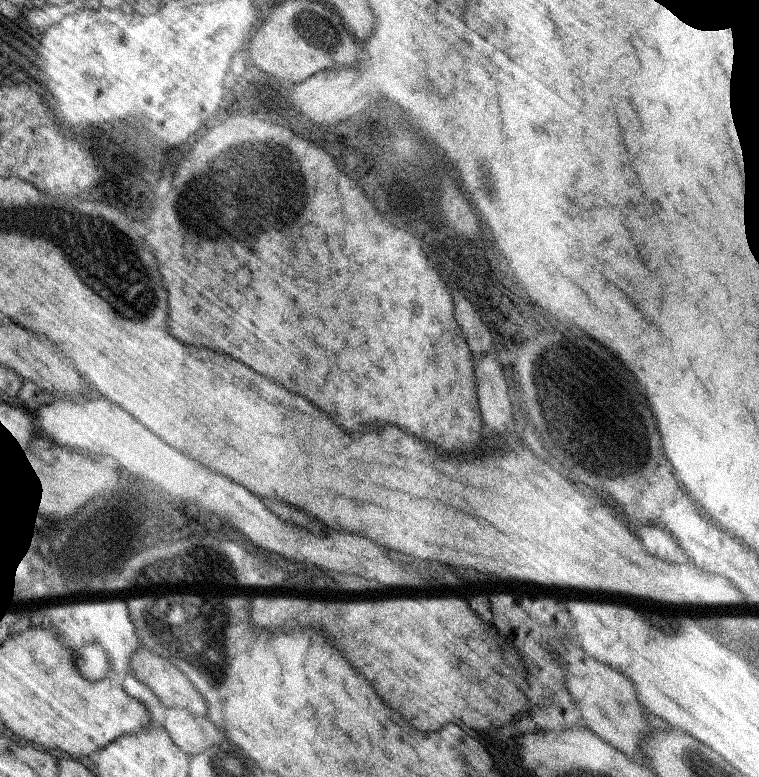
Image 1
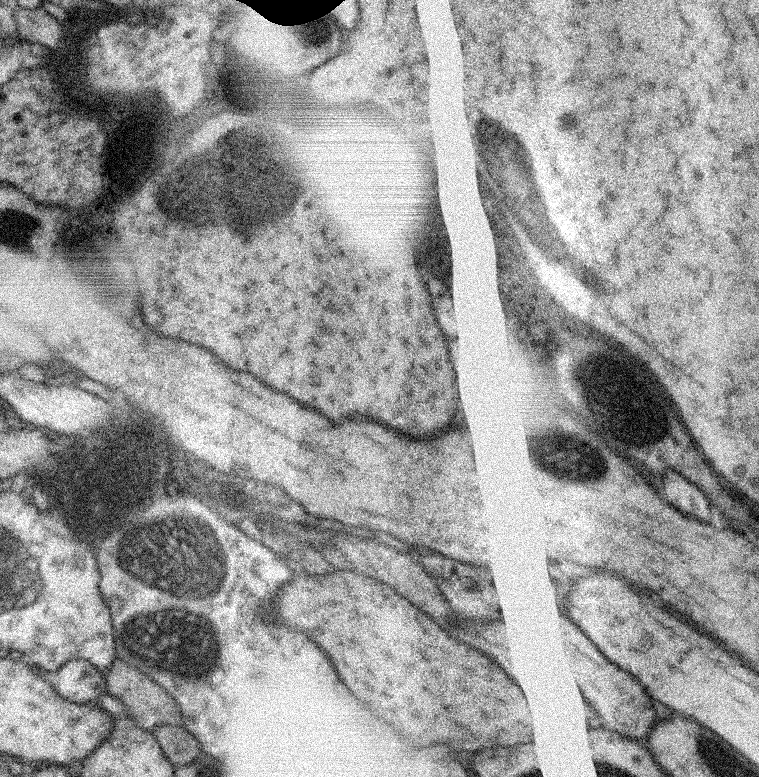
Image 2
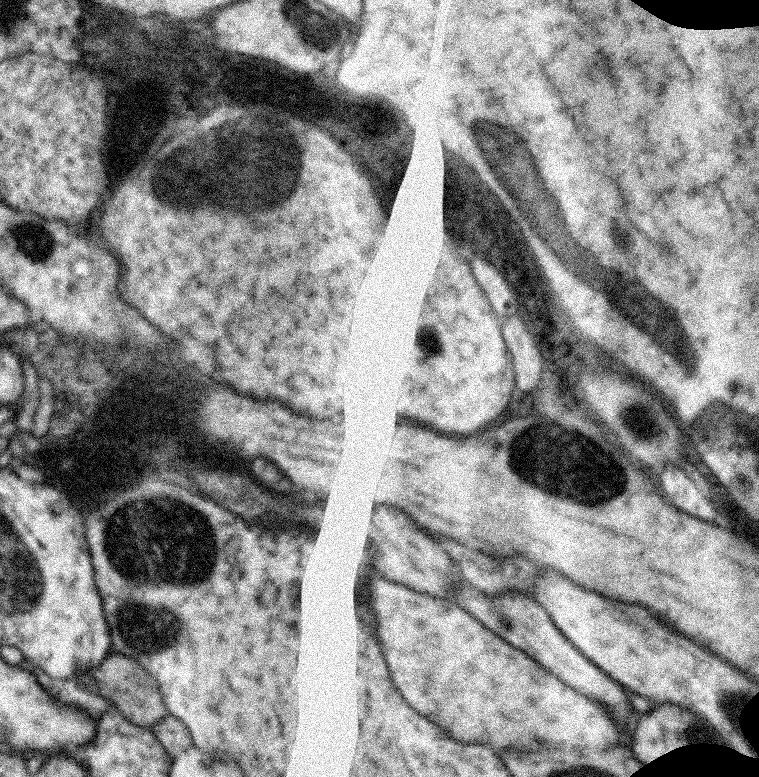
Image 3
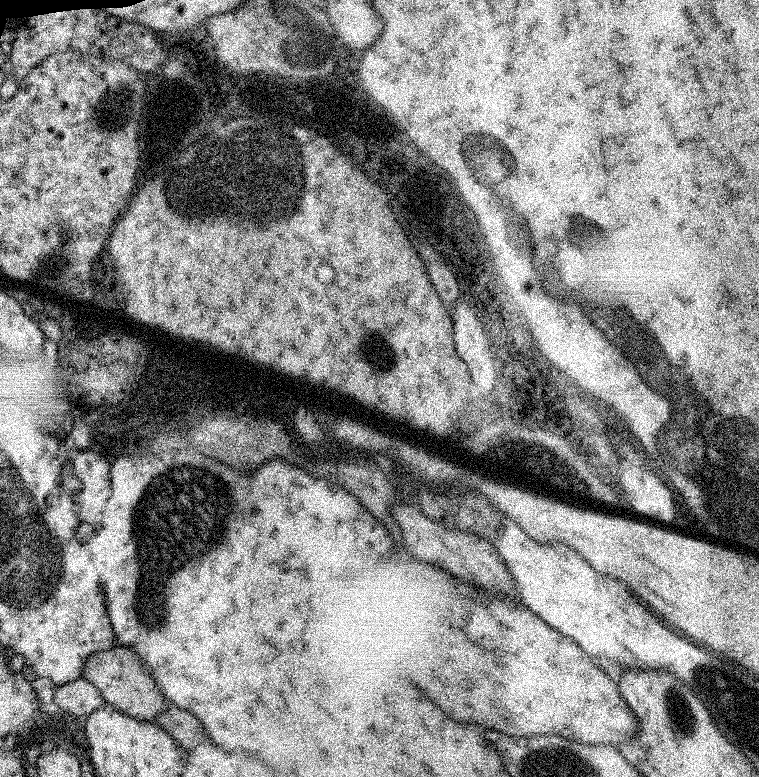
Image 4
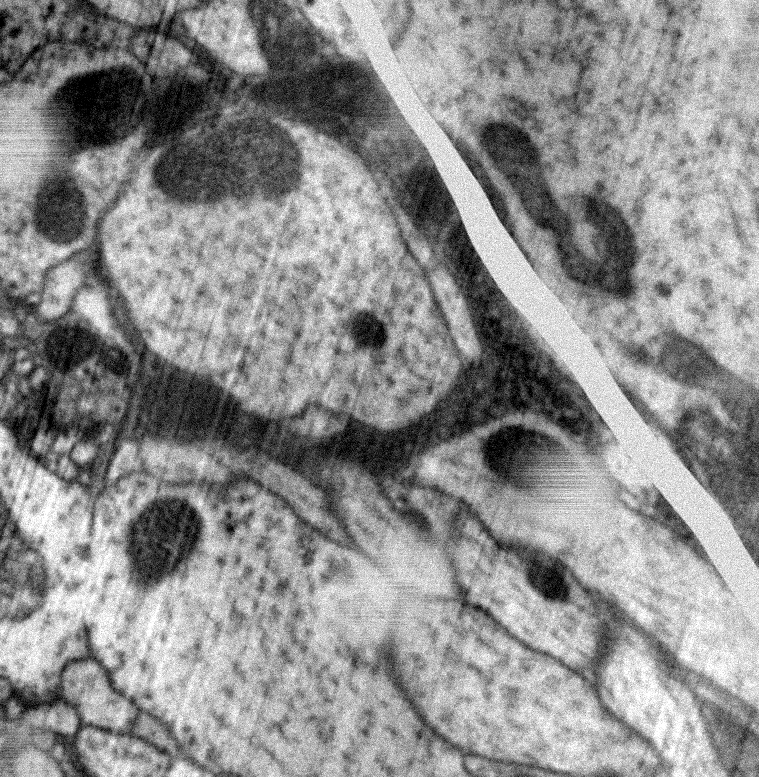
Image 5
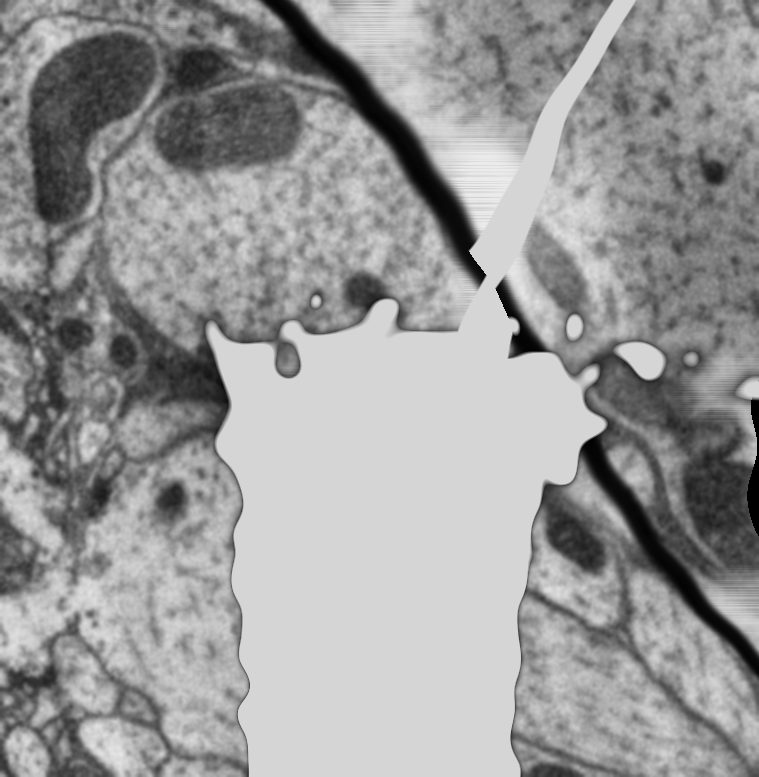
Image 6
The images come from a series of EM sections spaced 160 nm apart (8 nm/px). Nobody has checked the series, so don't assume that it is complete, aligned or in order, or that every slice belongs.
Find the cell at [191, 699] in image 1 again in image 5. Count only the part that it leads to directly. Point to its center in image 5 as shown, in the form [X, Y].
[85, 683]

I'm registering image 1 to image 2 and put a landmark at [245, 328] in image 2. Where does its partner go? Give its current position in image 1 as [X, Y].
[257, 334]

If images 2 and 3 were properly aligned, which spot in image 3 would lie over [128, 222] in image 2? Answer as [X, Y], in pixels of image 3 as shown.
[125, 217]

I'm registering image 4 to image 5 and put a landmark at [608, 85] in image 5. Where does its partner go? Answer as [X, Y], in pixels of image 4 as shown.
[595, 100]

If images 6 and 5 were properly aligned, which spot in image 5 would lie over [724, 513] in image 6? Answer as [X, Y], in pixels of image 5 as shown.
[742, 484]

